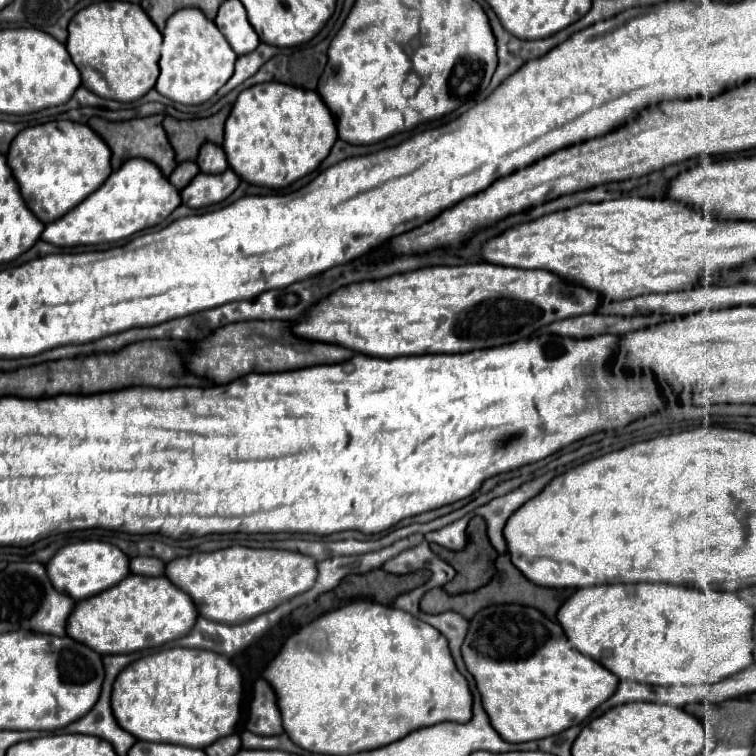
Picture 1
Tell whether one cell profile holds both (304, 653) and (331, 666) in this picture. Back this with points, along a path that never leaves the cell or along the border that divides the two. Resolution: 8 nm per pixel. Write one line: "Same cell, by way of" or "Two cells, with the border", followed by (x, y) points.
Same cell, by way of (320, 655)

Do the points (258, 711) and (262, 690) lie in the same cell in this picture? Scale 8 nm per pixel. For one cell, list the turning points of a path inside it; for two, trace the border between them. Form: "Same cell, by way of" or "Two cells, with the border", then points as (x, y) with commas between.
Same cell, by way of (259, 701)

